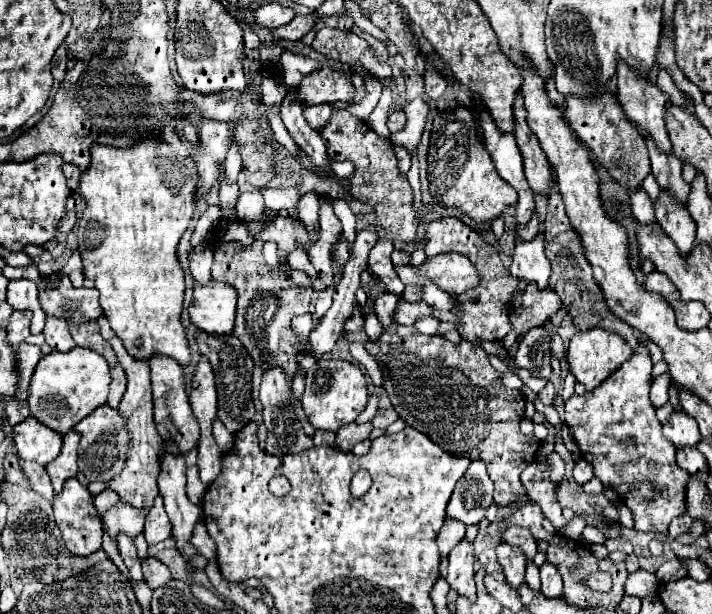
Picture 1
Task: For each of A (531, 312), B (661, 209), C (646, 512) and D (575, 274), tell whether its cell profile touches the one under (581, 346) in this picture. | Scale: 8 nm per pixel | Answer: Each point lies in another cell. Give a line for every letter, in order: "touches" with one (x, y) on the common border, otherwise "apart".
A: apart
B: apart
C: touches (611, 374)
D: touches (612, 332)

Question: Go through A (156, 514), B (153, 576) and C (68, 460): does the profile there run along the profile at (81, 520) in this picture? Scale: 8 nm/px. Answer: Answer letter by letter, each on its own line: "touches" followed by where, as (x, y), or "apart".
A: apart
B: apart
C: touches (63, 483)

